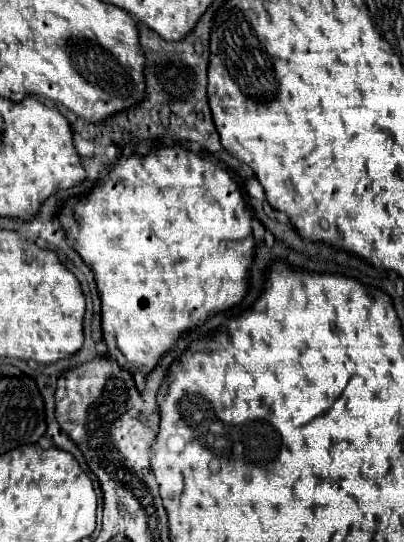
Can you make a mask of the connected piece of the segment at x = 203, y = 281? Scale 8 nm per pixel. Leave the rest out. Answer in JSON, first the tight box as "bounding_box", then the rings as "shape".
{"bounding_box":[67,143,255,373],"shape":[[[175,143],[171,147],[159,147],[151,151],[149,155],[137,155],[137,153],[119,155],[117,161],[111,165],[111,169],[107,173],[101,173],[97,183],[99,185],[95,185],[89,191],[87,199],[83,201],[83,209],[77,211],[75,215],[75,229],[71,229],[73,241],[67,241],[67,243],[81,255],[85,265],[95,275],[95,283],[97,283],[97,291],[101,299],[101,329],[103,329],[103,339],[109,347],[109,357],[121,363],[121,367],[127,367],[127,371],[131,373],[137,373],[137,371],[149,373],[157,365],[161,355],[165,355],[175,345],[177,337],[183,331],[187,331],[189,327],[201,325],[205,317],[209,317],[211,313],[229,309],[245,297],[247,273],[253,261],[253,251],[255,251],[255,239],[251,231],[251,211],[245,203],[245,195],[241,193],[239,185],[231,179],[231,175],[225,169],[207,163],[205,159],[193,155],[191,151],[185,151],[181,143]]]}

